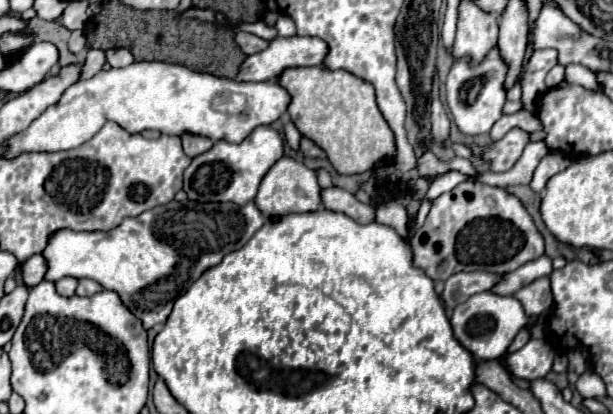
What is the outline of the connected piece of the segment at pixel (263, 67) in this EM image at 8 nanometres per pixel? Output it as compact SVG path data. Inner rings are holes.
M290 36L276 38L270 46L258 54L248 56L238 72L240 82L264 82L276 80L282 70L298 66L320 66L328 56L328 44L320 38Z

